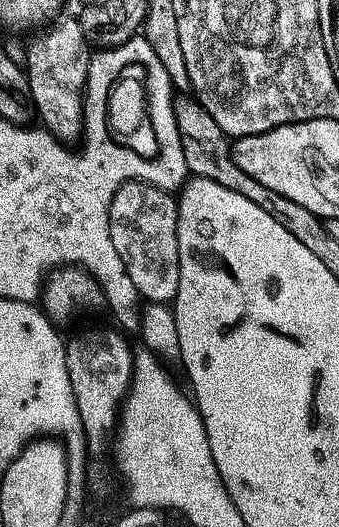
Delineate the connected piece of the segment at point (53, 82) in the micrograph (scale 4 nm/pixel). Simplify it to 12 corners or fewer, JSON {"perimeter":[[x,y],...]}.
{"perimeter":[[77,17],[24,57],[41,125],[83,137],[92,49]]}

